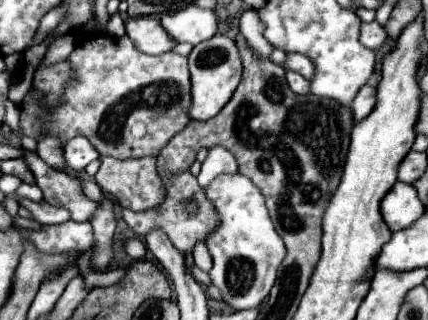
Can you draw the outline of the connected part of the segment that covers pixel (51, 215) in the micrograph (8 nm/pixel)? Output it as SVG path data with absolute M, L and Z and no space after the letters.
M18 198L18 204L24 206L34 216L36 222L46 224L46 226L50 226L50 224L62 224L62 222L70 220L70 212L66 208L62 208L62 206L50 206L46 200L32 202L28 198Z

